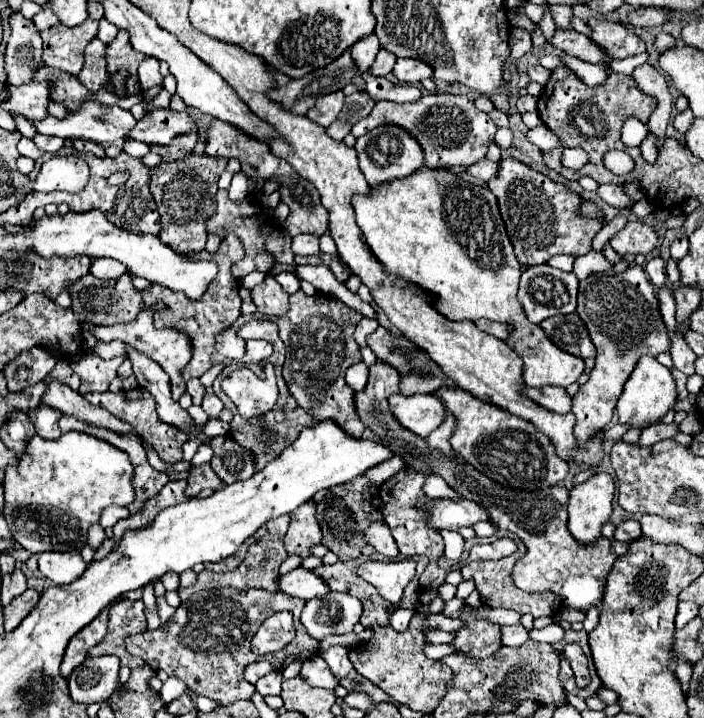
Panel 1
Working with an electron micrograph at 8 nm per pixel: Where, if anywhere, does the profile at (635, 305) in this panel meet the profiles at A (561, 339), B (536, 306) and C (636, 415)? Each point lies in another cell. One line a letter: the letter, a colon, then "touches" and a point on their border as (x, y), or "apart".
A: touches (588, 332)
B: touches (577, 296)
C: touches (630, 374)

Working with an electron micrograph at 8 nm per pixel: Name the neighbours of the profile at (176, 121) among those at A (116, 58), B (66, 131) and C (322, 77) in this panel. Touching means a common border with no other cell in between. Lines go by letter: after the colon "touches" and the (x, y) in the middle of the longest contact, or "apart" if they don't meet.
A: apart
B: touches (131, 129)
C: apart

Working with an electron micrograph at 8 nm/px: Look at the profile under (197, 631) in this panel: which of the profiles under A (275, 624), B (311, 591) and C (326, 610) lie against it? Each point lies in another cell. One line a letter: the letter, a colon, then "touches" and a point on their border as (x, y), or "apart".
A: touches (293, 624)
B: touches (291, 596)
C: touches (304, 626)

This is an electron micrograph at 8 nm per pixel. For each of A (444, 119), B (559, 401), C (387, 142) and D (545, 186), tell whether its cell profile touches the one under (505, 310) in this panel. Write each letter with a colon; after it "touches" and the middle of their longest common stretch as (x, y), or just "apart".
A: touches (436, 168)
B: touches (546, 385)
C: touches (397, 178)
D: touches (504, 224)

